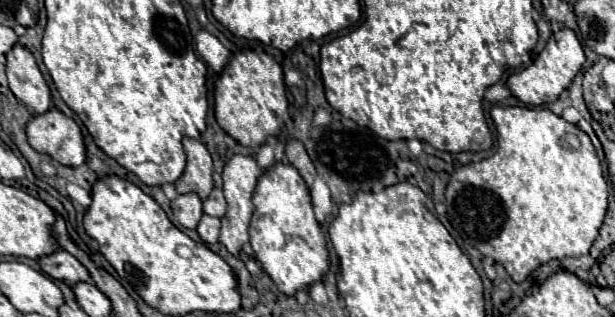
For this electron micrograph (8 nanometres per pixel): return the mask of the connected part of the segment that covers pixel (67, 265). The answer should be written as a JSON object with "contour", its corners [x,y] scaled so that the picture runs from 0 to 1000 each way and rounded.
{"contour":[[[93,785],[80,804],[63,811],[63,836],[73,868],[96,880],[96,886],[109,886],[115,899],[122,899],[128,886],[148,886],[141,849],[115,798],[102,792],[102,785]]]}

